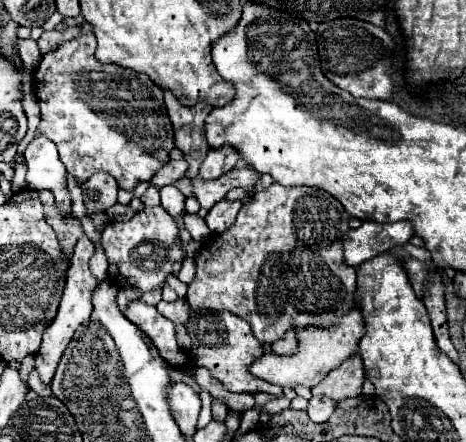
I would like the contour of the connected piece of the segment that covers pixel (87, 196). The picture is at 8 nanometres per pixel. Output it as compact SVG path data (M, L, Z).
M94 173L86 183L82 183L84 203L92 211L106 211L116 203L118 185L110 179L110 173Z

